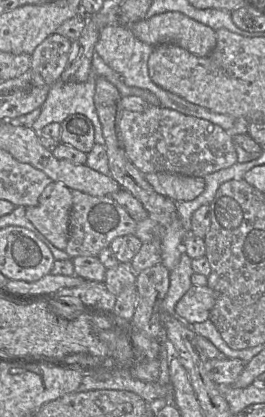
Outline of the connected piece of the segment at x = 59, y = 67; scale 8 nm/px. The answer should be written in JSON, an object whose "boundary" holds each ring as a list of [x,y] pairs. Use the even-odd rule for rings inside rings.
{"boundary":[[[54,33],[47,37],[31,54],[30,69],[52,86],[65,70],[72,47],[70,39]]]}

